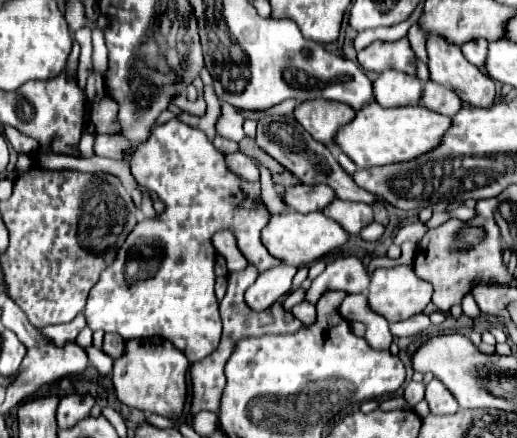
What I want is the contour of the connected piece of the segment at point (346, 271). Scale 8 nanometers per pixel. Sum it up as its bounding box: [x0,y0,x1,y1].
[304,256,370,304]

